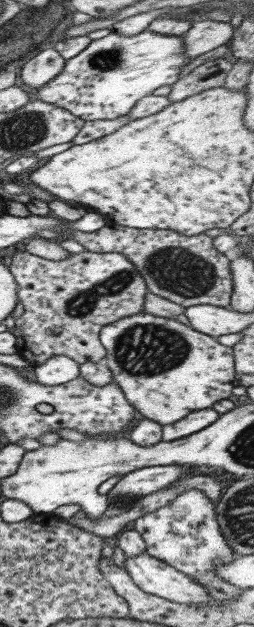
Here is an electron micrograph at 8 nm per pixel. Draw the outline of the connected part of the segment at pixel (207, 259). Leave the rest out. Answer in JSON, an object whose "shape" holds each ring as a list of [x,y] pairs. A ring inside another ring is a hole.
{"shape":[[[112,223],[92,233],[72,231],[68,236],[87,251],[125,255],[145,280],[149,292],[184,308],[196,303],[227,308],[231,303],[234,290],[231,256],[219,253],[213,239],[205,234],[186,237],[172,230],[134,230]]]}

